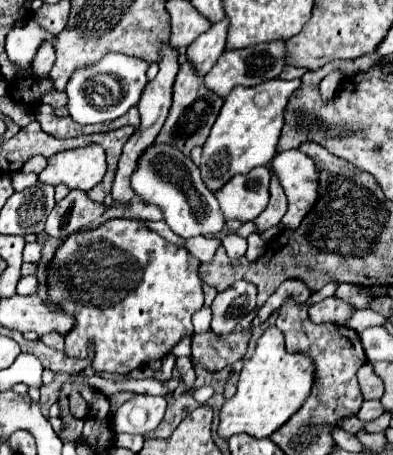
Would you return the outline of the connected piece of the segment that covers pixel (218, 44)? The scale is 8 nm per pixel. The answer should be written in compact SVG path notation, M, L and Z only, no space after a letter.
M228 21L214 23L208 31L204 31L190 47L188 47L188 61L194 63L196 71L206 75L218 57L224 53L224 37L228 37Z

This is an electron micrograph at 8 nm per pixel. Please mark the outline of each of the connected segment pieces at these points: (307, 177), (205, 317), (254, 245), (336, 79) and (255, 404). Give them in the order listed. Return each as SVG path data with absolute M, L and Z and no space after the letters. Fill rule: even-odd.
M290 149L278 153L270 165L288 197L288 213L284 215L282 225L296 229L318 197L318 173L314 161L302 151Z
M202 307L194 317L192 317L192 323L194 323L194 333L206 333L210 331L210 309L208 307Z
M252 233L247 238L246 258L249 261L256 261L260 255L264 254L267 249L267 244L261 239L257 233Z
M336 71L336 73L330 73L328 77L324 77L322 79L322 83L320 83L320 95L324 97L324 101L330 101L332 97L334 97L334 91L336 91L336 85L340 83L340 73Z
M268 327L258 339L256 351L242 367L238 379L238 393L228 399L220 411L218 433L222 437L232 437L238 433L248 433L256 439L270 437L280 429L308 399L312 391L312 379L316 367L306 353L288 353L284 347L284 335L278 327Z

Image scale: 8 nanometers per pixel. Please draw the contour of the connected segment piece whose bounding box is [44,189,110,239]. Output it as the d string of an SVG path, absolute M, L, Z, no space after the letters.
M72 189L48 215L46 233L58 239L68 237L80 227L100 219L110 207L106 203L96 203L88 197L88 193L80 193L80 189Z

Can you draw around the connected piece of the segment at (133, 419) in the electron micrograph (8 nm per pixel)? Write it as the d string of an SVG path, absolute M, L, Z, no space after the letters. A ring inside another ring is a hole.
M136 395L114 413L114 431L140 435L150 433L160 425L166 405L166 397Z

